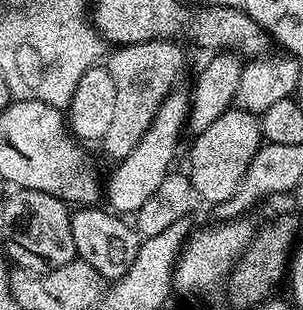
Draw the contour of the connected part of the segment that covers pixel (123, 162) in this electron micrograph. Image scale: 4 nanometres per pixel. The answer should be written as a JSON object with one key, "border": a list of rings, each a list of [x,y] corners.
{"border":[[[174,91],[158,107],[150,127],[138,139],[138,147],[130,151],[118,162],[115,162],[112,178],[106,181],[106,202],[107,208],[117,215],[134,215],[154,195],[156,188],[166,179],[166,175],[173,172],[176,161],[176,152],[180,149],[180,136],[185,136],[188,128],[188,106],[190,97],[187,92]]]}

